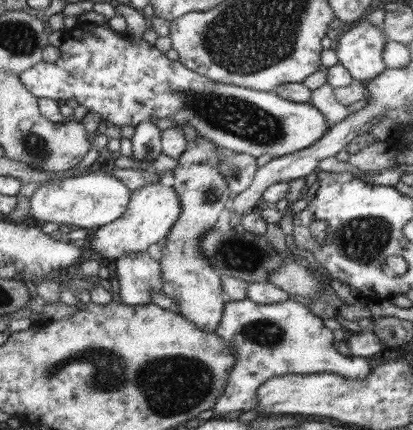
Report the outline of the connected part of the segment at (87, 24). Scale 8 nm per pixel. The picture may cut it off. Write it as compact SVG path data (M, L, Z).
M88 17L84 22L80 22L72 30L68 31L62 46L60 49L60 58L54 63L46 63L40 61L31 67L22 71L19 78L21 82L25 84L26 88L29 88L35 96L47 97L50 99L76 99L79 105L83 105L88 111L92 113L98 113L100 117L105 120L111 121L112 123L118 124L120 127L122 125L138 126L140 122L150 120L154 121L160 117L171 117L175 125L182 126L185 123L190 123L195 127L195 131L200 136L204 136L206 139L212 140L215 144L218 144L221 148L236 151L238 153L249 153L254 157L258 158L260 155L272 155L273 158L282 157L300 151L302 149L307 149L307 147L313 146L319 139L325 137L327 131L329 131L329 125L325 115L314 107L311 103L294 103L293 100L287 100L283 96L276 95L275 92L270 91L254 91L253 88L248 87L238 87L237 85L232 85L231 83L218 83L209 78L209 76L200 75L198 72L192 71L190 68L186 67L185 64L180 63L180 61L170 61L166 55L158 49L155 45L150 45L142 39L140 42L130 42L128 39L124 39L120 33L116 33L112 28L107 28L106 26L101 26L98 18Z

